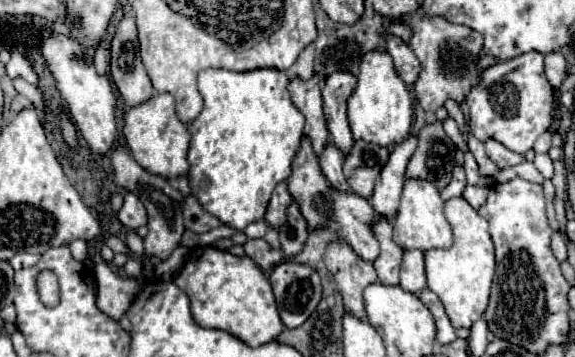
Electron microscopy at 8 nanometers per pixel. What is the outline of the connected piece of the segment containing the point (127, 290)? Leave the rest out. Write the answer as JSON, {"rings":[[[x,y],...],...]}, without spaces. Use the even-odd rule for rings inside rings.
{"rings":[[[99,261],[93,265],[95,271],[95,279],[97,279],[97,305],[99,309],[103,309],[103,313],[107,313],[109,317],[119,319],[131,305],[131,301],[135,300],[139,291],[140,284],[138,280],[119,279],[109,263]]]}

